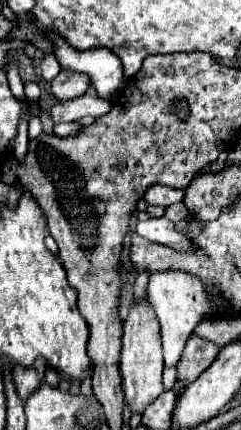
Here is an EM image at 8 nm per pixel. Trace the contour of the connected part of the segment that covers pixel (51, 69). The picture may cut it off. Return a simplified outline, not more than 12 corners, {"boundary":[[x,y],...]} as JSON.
{"boundary":[[47,55],[41,65],[43,79],[53,79],[61,65],[55,55]]}

